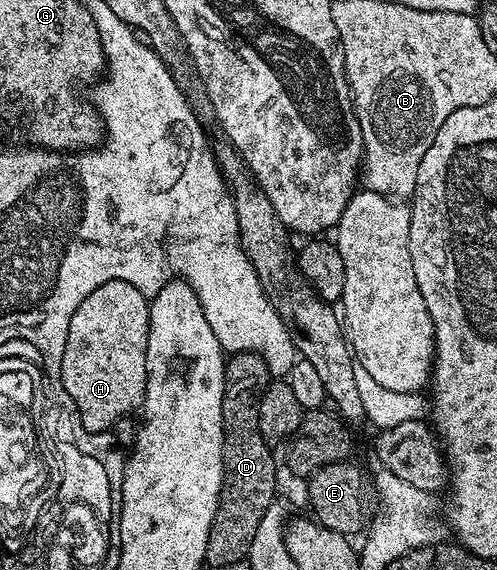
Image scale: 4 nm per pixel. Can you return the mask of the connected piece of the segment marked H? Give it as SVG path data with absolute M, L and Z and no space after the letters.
M127 281L99 285L75 309L65 348L59 352L63 369L59 383L75 415L77 411L82 432L109 431L117 419L132 416L144 404L148 328L149 299Z

